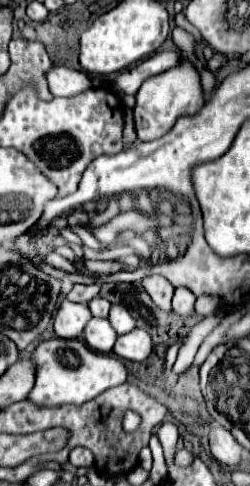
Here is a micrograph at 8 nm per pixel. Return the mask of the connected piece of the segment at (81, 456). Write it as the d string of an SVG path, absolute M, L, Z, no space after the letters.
M73 448L69 462L75 468L89 468L89 466L93 466L93 454L87 448Z

